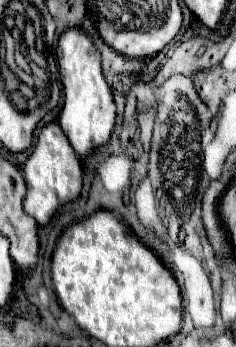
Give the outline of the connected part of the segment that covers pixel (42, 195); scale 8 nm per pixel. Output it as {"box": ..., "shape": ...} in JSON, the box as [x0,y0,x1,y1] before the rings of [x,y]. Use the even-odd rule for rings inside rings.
{"box":[21,122,83,226],"shape":[[[49,122],[41,128],[37,142],[33,146],[33,152],[29,154],[21,170],[23,170],[25,184],[27,184],[27,196],[23,200],[23,208],[27,210],[29,216],[37,220],[39,226],[45,226],[61,204],[71,202],[81,194],[81,184],[83,184],[81,160],[71,148],[71,144],[67,142],[57,122]]]}

